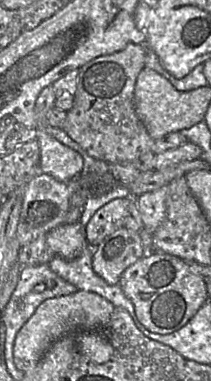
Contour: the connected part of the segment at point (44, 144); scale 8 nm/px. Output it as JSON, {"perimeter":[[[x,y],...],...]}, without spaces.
{"perimeter":[[[43,129],[38,130],[36,140],[40,148],[38,171],[62,182],[70,182],[81,173],[84,159],[80,153],[49,136]]]}

